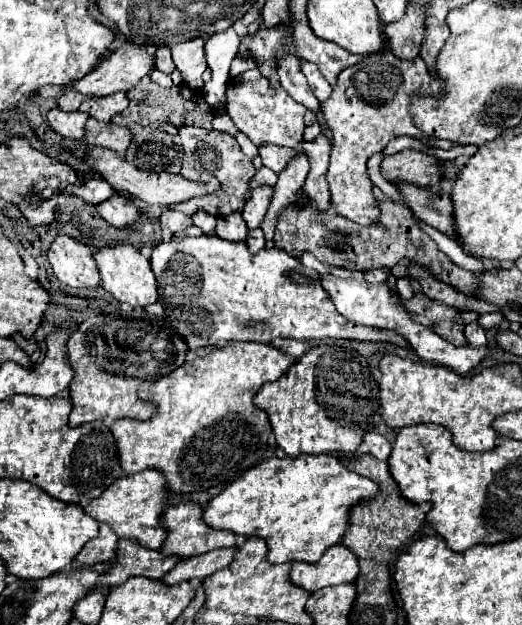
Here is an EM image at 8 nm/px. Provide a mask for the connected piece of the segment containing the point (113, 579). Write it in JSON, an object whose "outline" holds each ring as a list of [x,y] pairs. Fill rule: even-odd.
{"outline":[[[123,538],[119,542],[119,554],[113,568],[99,580],[101,588],[107,586],[119,586],[131,576],[147,576],[147,578],[163,578],[175,564],[181,560],[181,556],[165,556],[161,550],[153,550],[147,546],[141,546],[137,540]]]}

